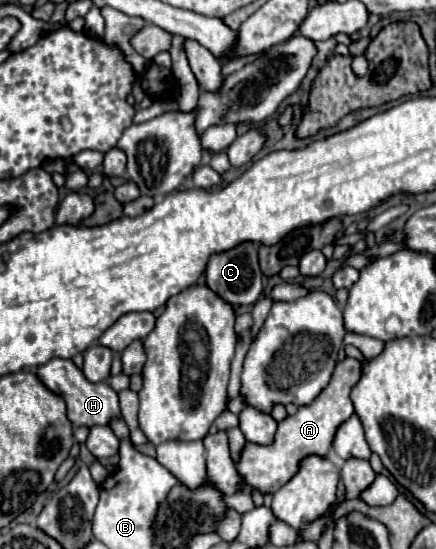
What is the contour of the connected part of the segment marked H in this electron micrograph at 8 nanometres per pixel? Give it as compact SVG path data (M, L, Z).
M54 358L48 364L40 366L36 370L38 378L60 398L64 398L66 406L68 406L68 418L74 426L84 426L84 428L92 428L92 426L106 426L110 424L114 418L120 418L120 406L118 406L118 394L106 384L106 382L88 382L84 378L84 374L74 366L72 360L62 360L62 358Z

